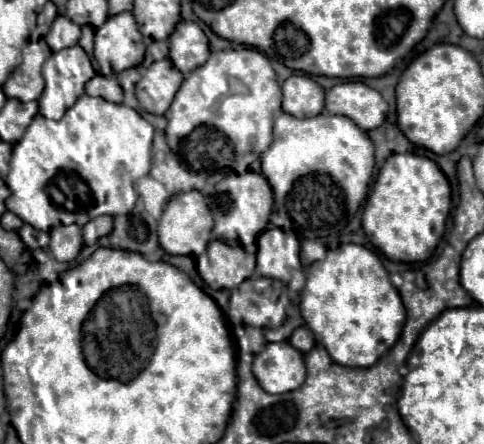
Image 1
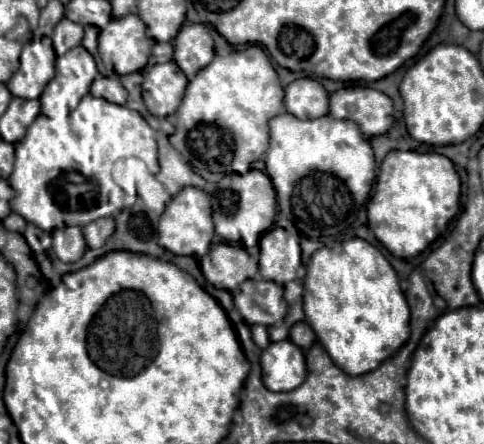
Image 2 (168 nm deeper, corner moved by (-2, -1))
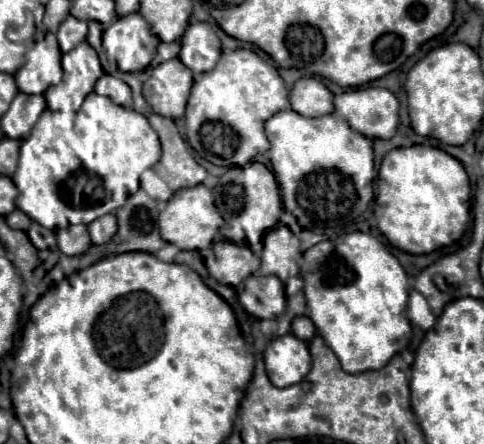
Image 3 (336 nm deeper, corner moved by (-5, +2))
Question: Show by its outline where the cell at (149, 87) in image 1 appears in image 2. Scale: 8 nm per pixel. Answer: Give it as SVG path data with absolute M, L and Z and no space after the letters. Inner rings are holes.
M175 61L153 65L143 81L143 101L155 117L169 117L177 111L187 87L187 77Z

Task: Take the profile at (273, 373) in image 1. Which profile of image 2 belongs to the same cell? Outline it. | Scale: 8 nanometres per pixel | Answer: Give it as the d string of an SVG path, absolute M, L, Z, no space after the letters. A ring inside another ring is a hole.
M289 339L271 343L261 353L263 383L269 391L291 391L297 389L307 375L305 355Z

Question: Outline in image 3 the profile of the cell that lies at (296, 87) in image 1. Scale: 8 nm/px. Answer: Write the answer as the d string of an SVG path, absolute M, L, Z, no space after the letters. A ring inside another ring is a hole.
M300 78L290 92L292 110L302 116L324 116L334 112L332 100L332 92L316 78Z

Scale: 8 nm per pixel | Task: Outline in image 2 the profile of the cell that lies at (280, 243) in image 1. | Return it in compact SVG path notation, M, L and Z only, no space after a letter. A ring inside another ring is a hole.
M273 227L259 241L259 275L275 283L303 280L306 275L301 259L299 239L281 229Z

